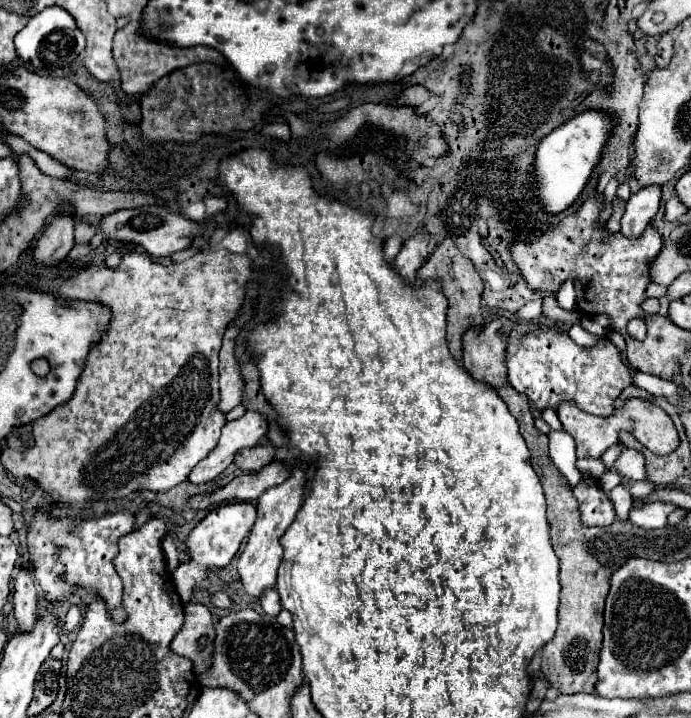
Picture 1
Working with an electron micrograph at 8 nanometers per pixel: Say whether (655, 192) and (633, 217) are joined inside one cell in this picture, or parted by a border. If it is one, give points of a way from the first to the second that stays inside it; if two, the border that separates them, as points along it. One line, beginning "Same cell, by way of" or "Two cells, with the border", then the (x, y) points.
Same cell, by way of (635, 208)

